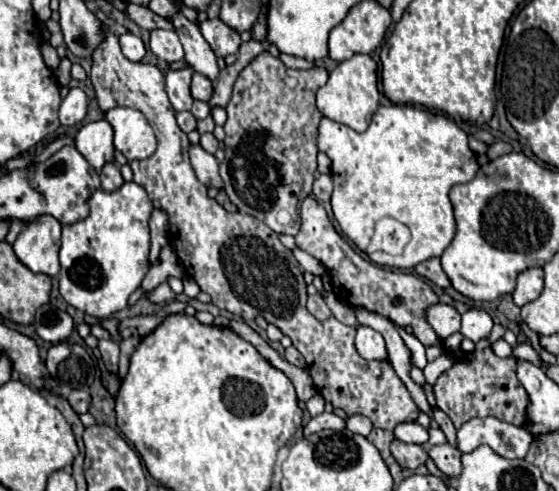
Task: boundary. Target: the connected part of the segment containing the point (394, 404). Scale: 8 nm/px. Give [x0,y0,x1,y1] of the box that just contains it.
[90,24,420,430]

